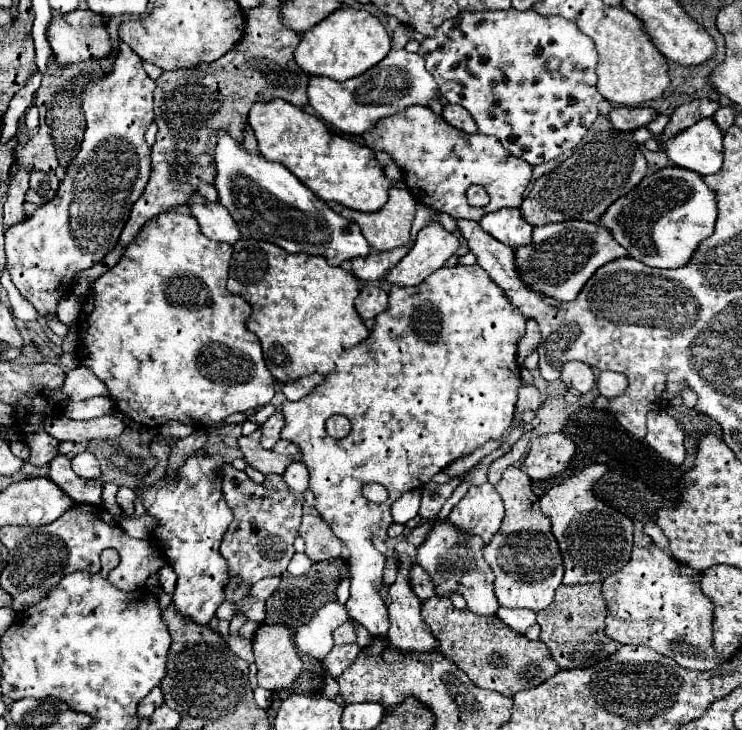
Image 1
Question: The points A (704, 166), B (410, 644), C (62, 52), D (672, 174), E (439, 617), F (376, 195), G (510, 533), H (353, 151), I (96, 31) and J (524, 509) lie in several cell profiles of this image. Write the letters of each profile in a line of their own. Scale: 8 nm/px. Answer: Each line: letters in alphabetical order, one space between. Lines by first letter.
A
B
C I
D
E
F H
G J

